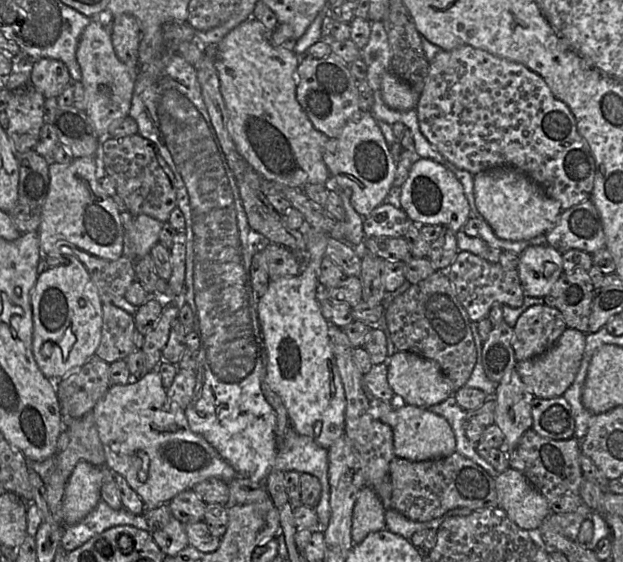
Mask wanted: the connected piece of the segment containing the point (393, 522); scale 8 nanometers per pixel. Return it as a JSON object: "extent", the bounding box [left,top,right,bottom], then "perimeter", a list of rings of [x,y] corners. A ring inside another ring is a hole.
{"extent":[385,508,473,539],"perimeter":[[[454,508],[440,517],[426,522],[412,521],[398,513],[393,509],[385,511],[385,527],[392,533],[402,536],[405,539],[411,538],[411,536],[418,530],[422,529],[434,529],[438,527],[447,519],[453,516],[468,516],[473,511],[469,508]]]}

